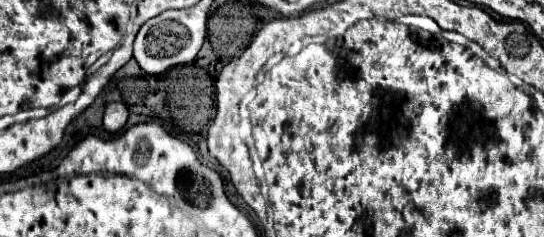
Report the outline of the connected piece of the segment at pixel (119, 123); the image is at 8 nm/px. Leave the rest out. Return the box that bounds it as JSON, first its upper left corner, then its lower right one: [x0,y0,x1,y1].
[104,102,128,132]

